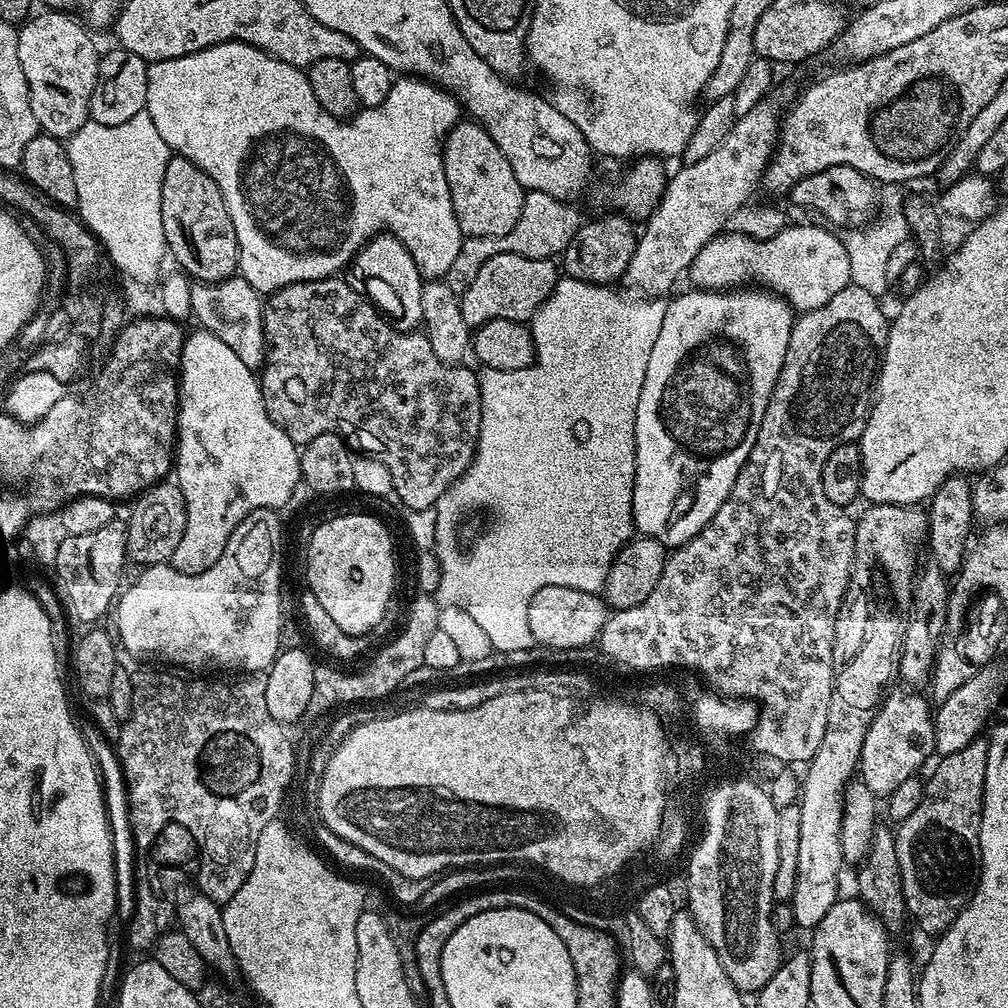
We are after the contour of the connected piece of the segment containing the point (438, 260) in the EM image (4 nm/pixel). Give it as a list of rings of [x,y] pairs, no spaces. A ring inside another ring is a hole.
[[[228,40],[225,44],[215,44],[209,48],[198,50],[194,54],[186,54],[182,58],[157,60],[148,66],[148,103],[147,112],[154,118],[154,126],[158,134],[162,134],[162,142],[177,156],[184,156],[194,166],[206,170],[214,182],[218,182],[218,190],[222,190],[222,198],[226,202],[226,210],[230,210],[230,222],[234,222],[234,234],[238,238],[240,251],[239,275],[243,276],[254,290],[261,294],[271,294],[280,288],[290,286],[294,282],[310,282],[311,280],[327,280],[335,277],[343,268],[351,265],[355,255],[380,233],[397,236],[410,250],[410,258],[418,266],[420,275],[428,280],[439,280],[447,277],[454,257],[464,241],[464,231],[458,226],[458,218],[454,214],[454,202],[450,202],[450,186],[446,182],[444,169],[444,137],[458,123],[462,116],[462,108],[455,96],[444,91],[439,84],[431,80],[417,78],[411,74],[401,75],[393,79],[390,98],[382,102],[382,106],[360,108],[351,118],[332,116],[314,98],[314,90],[310,90],[307,71],[301,70],[272,56],[266,55],[260,48],[244,44],[241,40]]]

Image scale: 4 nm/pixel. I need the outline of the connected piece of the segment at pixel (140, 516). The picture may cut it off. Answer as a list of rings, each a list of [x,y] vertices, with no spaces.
[[[172,480],[160,481],[141,493],[133,504],[135,506],[125,523],[125,557],[144,568],[167,563],[186,530],[186,502],[179,484]]]

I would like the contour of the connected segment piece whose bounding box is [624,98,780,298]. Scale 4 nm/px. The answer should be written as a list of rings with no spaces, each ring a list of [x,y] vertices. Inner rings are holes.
[[[770,98],[760,101],[753,110],[737,117],[730,134],[723,140],[717,150],[692,164],[684,164],[681,169],[665,183],[663,198],[660,199],[655,210],[645,221],[645,228],[641,229],[635,246],[634,256],[625,272],[625,279],[630,280],[640,288],[645,295],[663,297],[676,280],[691,267],[698,251],[724,230],[726,220],[741,206],[753,199],[755,188],[759,187],[764,172],[768,168],[772,153],[775,152],[779,139],[780,114],[776,112],[775,104]]]

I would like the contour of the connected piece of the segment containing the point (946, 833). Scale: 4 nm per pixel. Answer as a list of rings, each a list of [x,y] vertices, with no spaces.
[[[984,738],[970,742],[958,754],[939,757],[932,777],[927,777],[918,810],[910,818],[899,821],[894,832],[909,917],[916,919],[917,926],[932,938],[939,937],[955,922],[968,904],[969,896],[976,892],[987,757],[988,740]]]

